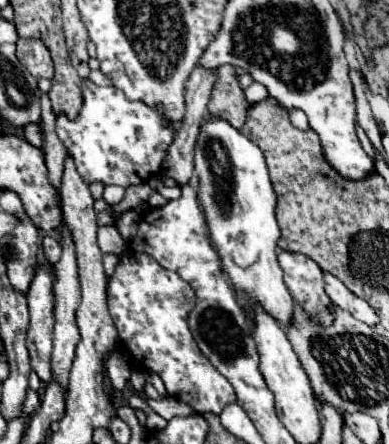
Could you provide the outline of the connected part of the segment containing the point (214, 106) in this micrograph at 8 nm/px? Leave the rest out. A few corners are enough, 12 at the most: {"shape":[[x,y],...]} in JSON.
{"shape":[[224,65],[224,81],[214,87],[208,109],[236,129],[246,121],[248,101],[234,67]]}

